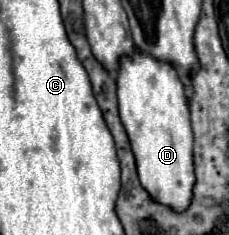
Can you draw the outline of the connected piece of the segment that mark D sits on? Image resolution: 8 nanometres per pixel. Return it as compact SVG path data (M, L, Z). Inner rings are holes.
M135 51L131 59L121 59L117 97L121 123L127 131L143 189L153 201L183 213L193 199L195 171L189 105L177 69L169 63L153 61L153 57L145 57L145 53Z

